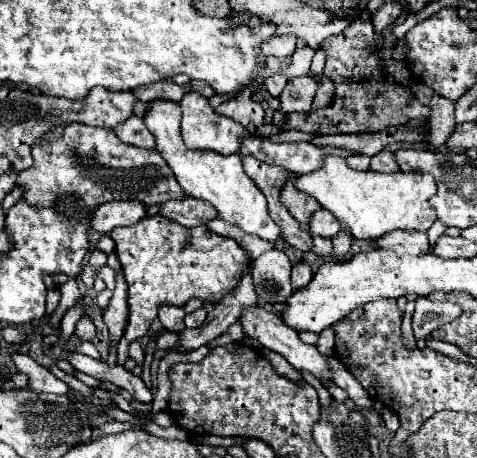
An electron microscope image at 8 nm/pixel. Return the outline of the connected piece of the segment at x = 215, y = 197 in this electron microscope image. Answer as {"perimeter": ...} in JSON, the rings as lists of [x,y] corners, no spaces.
{"perimeter":[[[155,99],[149,103],[149,111],[143,115],[143,121],[149,131],[153,131],[155,137],[155,149],[161,153],[161,157],[167,161],[167,165],[173,169],[175,179],[183,187],[183,191],[189,197],[209,201],[217,211],[219,219],[225,219],[231,225],[241,227],[249,235],[257,235],[265,241],[275,243],[275,239],[281,235],[281,229],[269,219],[267,213],[267,199],[261,195],[261,191],[255,187],[255,183],[245,175],[241,155],[219,155],[215,151],[199,151],[189,149],[181,139],[181,107],[175,101],[169,99]]]}

